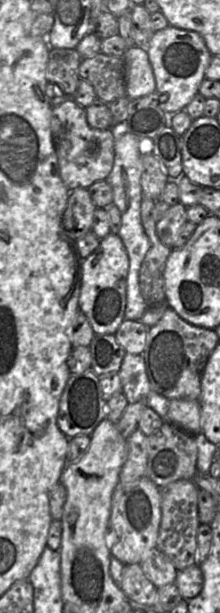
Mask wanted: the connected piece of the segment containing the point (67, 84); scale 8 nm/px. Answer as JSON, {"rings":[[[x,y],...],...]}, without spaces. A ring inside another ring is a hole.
{"rings":[[[52,48],[48,55],[46,78],[57,84],[71,98],[77,89],[82,57],[75,49]]]}

